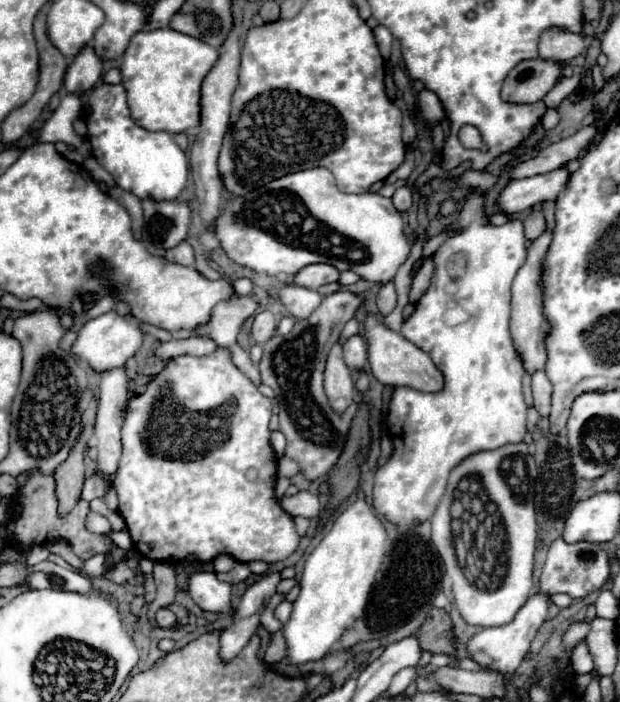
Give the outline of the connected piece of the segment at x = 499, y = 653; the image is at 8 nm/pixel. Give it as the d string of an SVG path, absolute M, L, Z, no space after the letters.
M543 591L535 593L535 595L529 597L527 603L519 609L519 613L515 615L513 621L509 621L509 623L505 623L505 625L499 625L499 627L483 629L479 635L475 635L475 637L469 641L469 645L467 645L469 653L473 655L473 659L475 659L479 665L497 669L497 671L501 671L501 673L509 673L512 677L517 667L521 665L521 661L525 659L525 655L529 653L529 645L531 645L533 637L537 635L539 627L541 627L543 621L547 619L549 605L551 605L551 595L549 595L549 593L543 593Z

